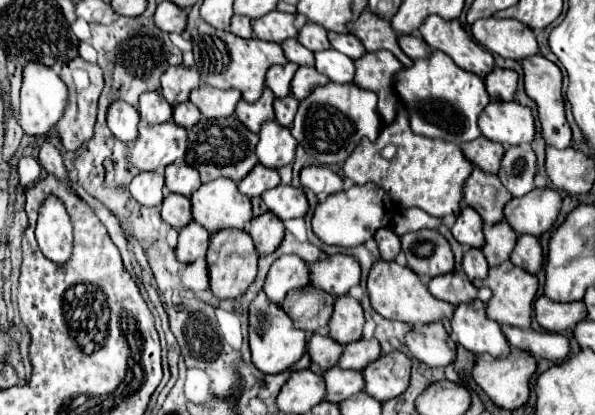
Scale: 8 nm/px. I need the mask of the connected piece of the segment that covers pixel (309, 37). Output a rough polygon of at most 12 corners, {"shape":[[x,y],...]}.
{"shape":[[308,22],[298,40],[312,52],[330,48],[328,30]]}

